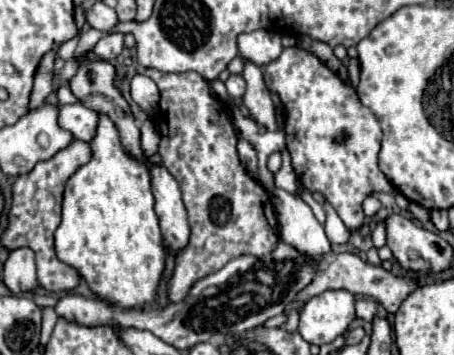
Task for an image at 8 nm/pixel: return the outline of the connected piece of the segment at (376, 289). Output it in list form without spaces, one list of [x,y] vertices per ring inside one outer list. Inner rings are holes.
[[[337,254],[333,262],[329,262],[327,266],[323,266],[321,270],[315,272],[313,280],[295,296],[295,300],[285,308],[285,312],[289,310],[297,310],[301,312],[303,306],[313,298],[319,296],[325,290],[349,290],[351,294],[363,294],[363,296],[371,296],[375,298],[387,312],[397,312],[401,302],[415,290],[415,284],[409,278],[397,278],[393,276],[389,270],[385,270],[383,266],[371,266],[367,262],[363,262],[357,254]]]

